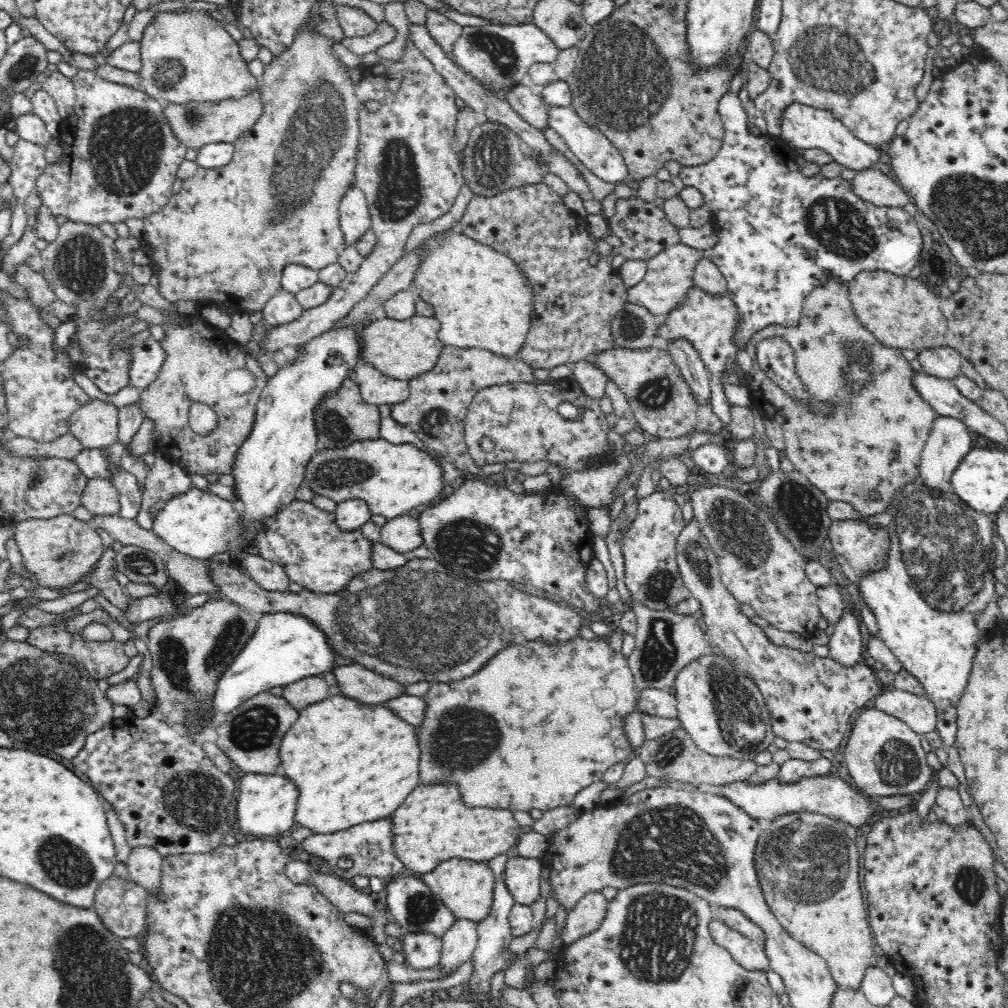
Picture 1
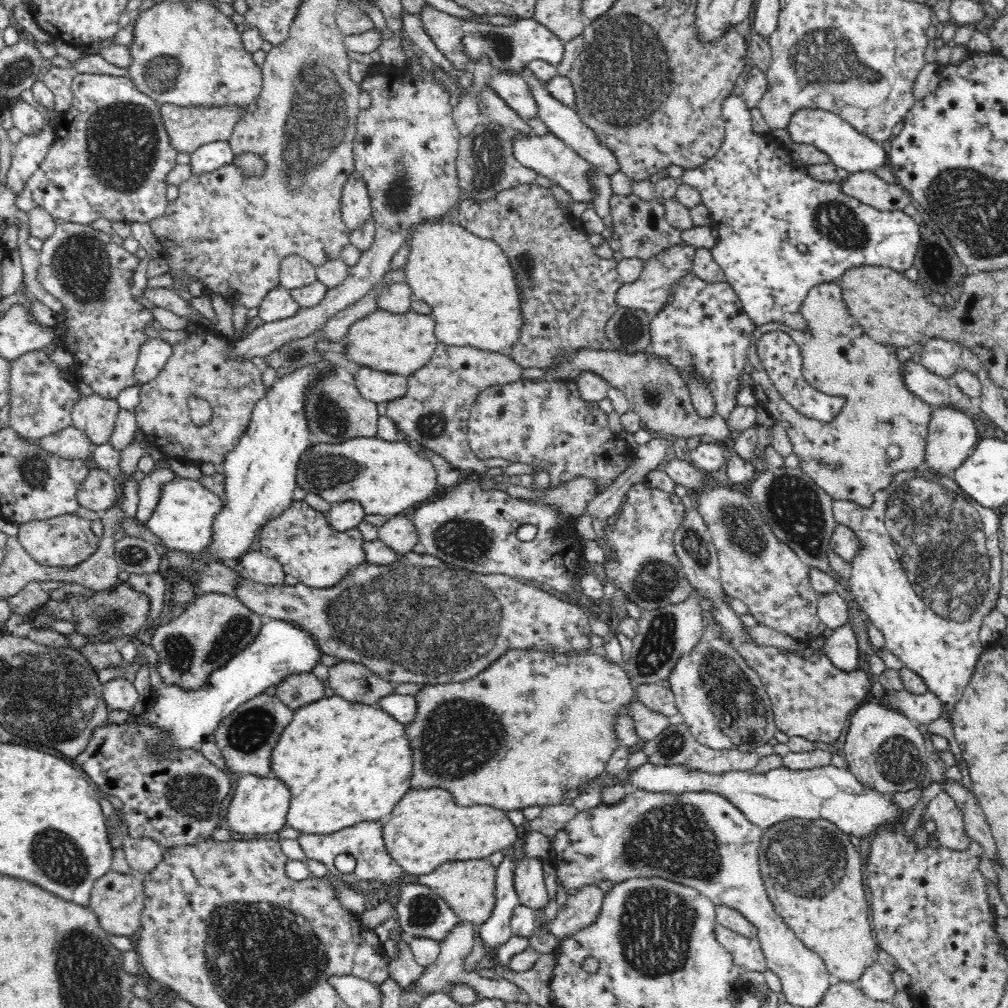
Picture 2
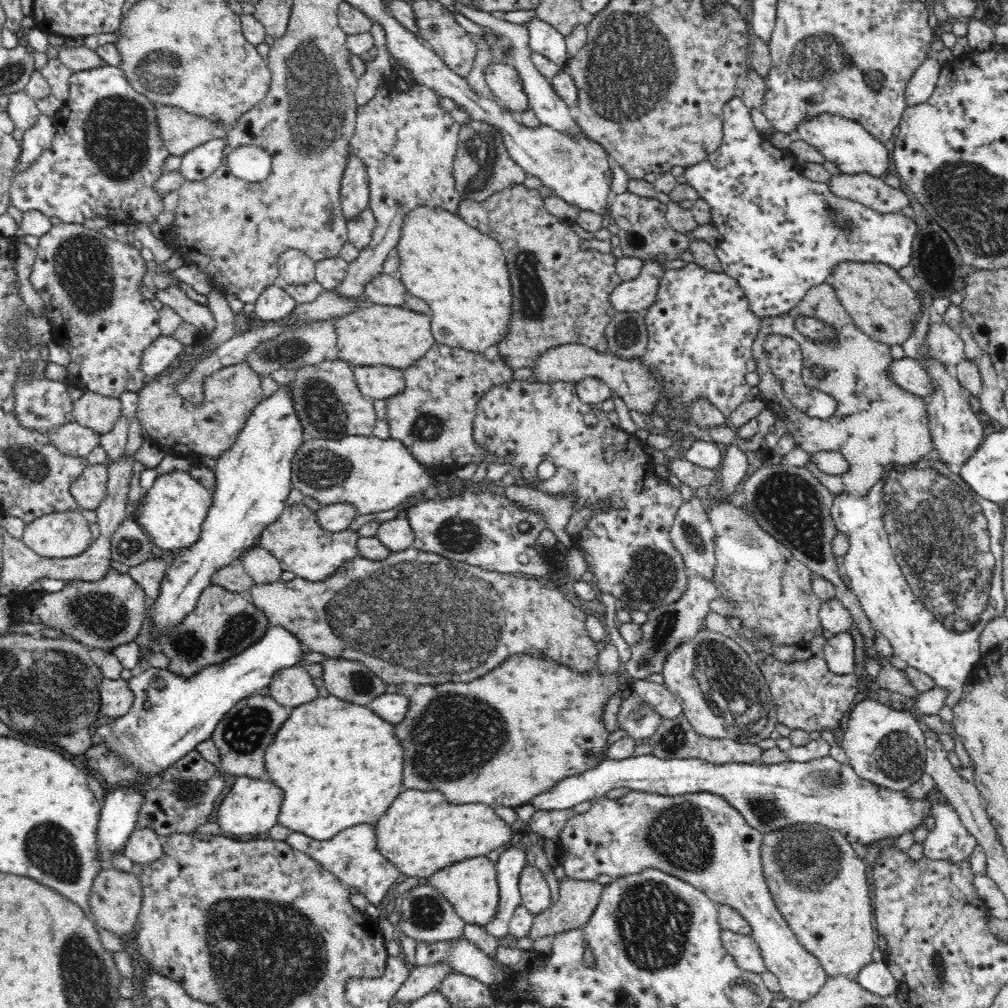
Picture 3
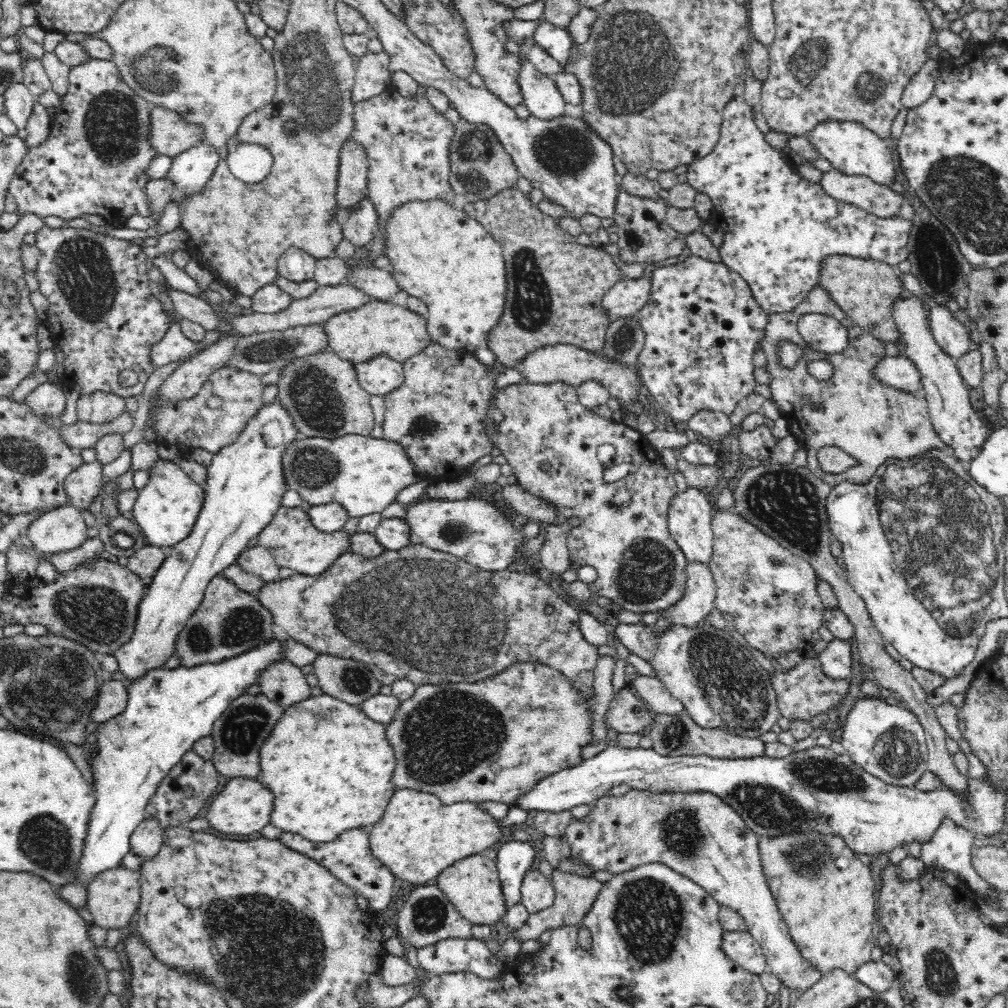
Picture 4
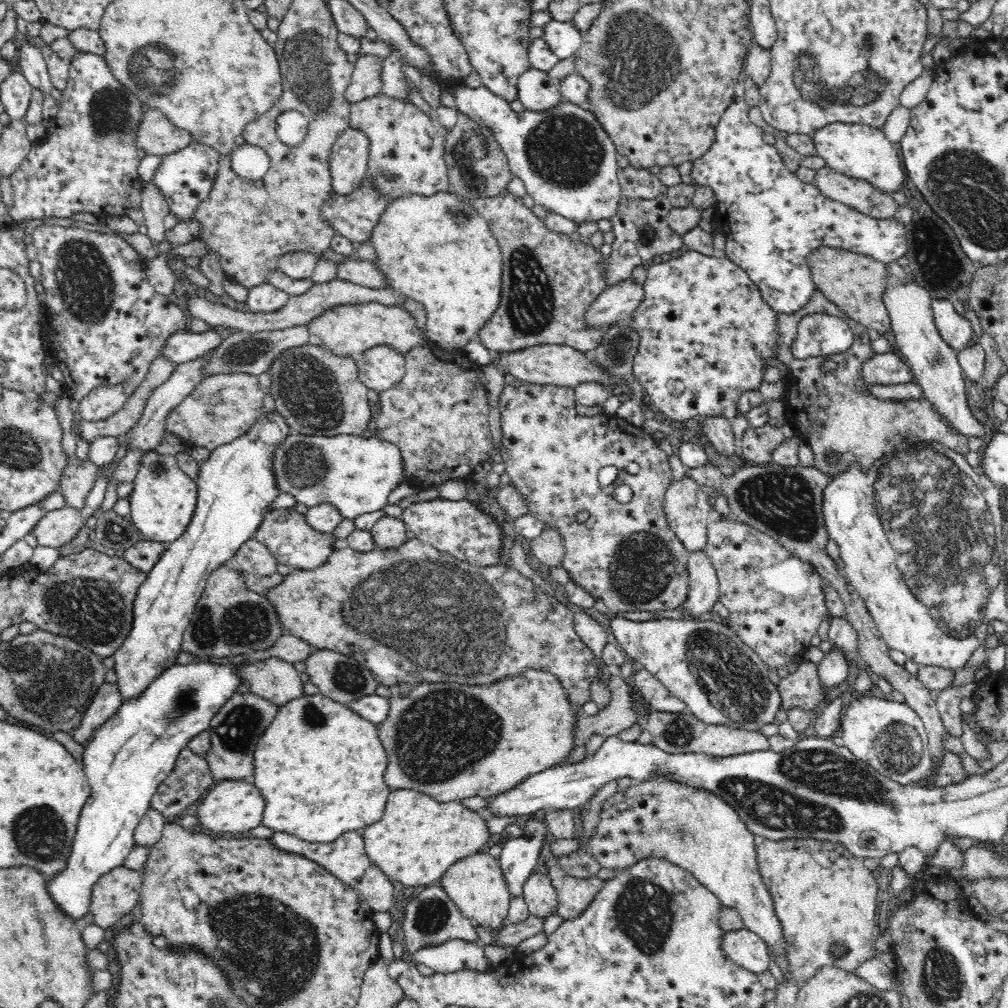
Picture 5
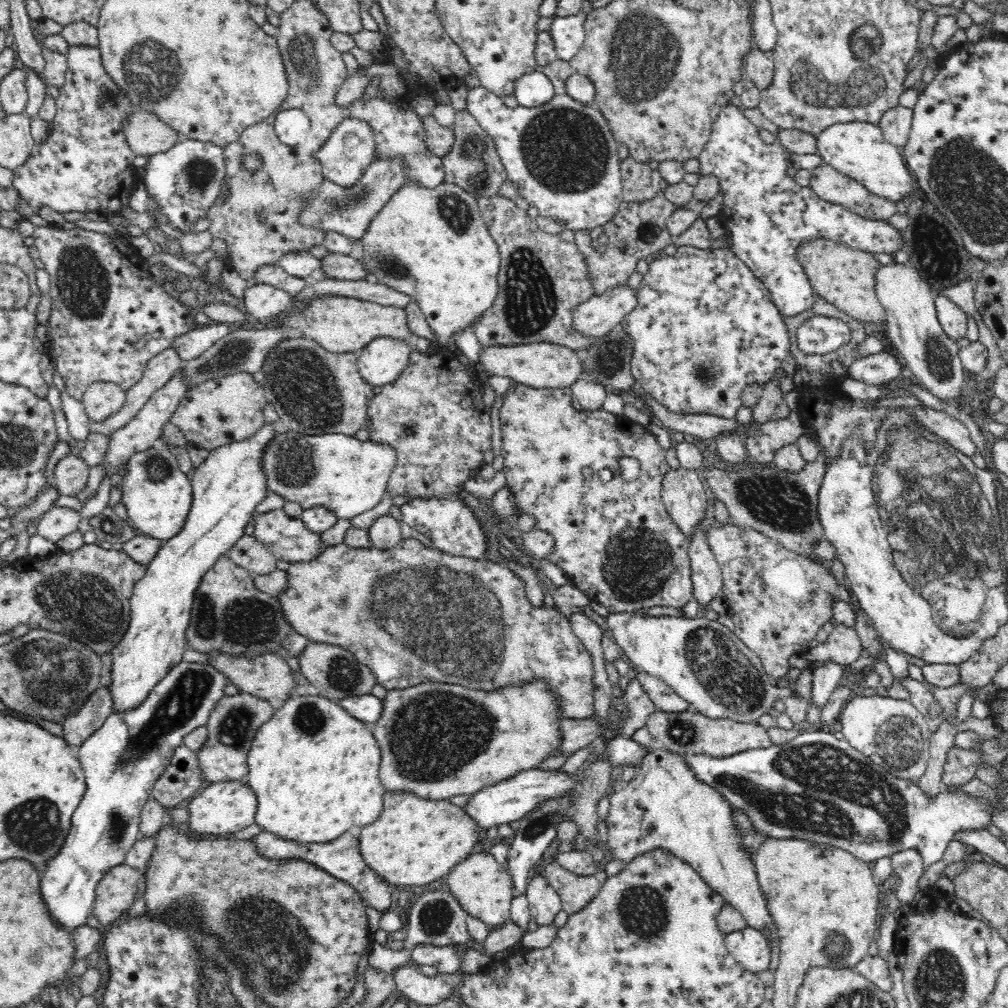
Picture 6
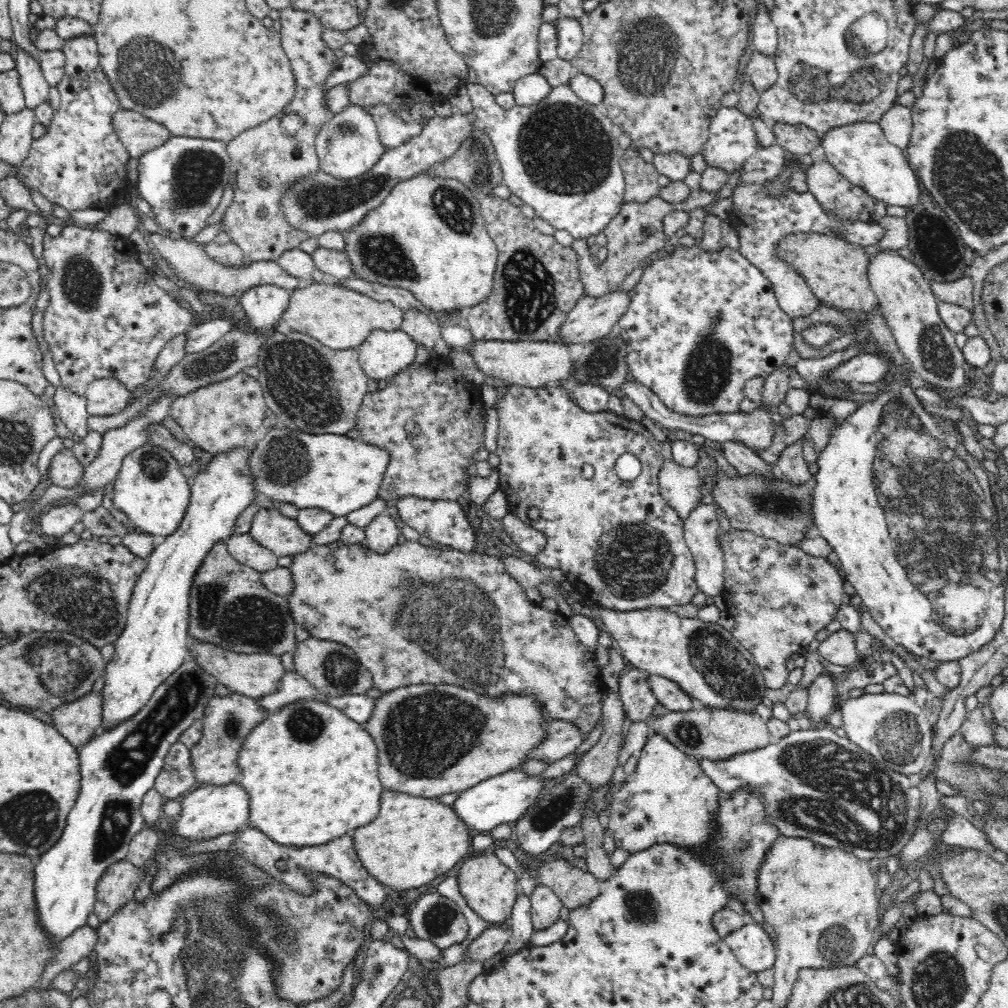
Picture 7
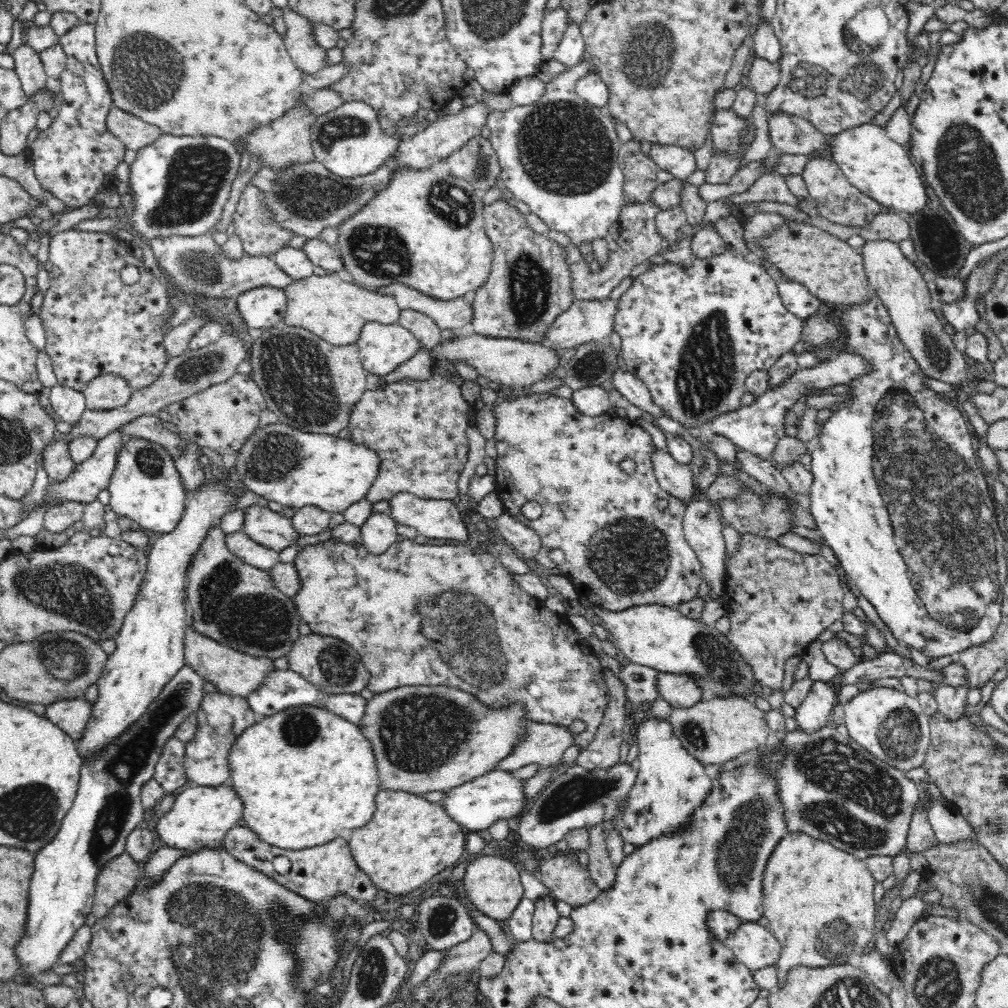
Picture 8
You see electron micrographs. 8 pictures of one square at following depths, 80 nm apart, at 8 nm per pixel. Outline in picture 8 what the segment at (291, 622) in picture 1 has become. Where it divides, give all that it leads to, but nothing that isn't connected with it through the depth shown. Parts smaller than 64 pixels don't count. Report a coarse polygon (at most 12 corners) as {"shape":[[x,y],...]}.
{"shape":[[184,665],[83,758],[60,832],[35,853],[15,953],[30,977],[92,912],[99,872],[144,820],[142,787],[200,708]]}

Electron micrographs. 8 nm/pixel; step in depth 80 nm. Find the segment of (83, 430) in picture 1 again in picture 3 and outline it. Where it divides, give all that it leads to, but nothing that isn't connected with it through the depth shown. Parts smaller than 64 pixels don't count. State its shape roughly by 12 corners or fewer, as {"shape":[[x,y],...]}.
{"shape":[[88,390],[73,402],[73,420],[99,438],[112,430],[120,399]]}

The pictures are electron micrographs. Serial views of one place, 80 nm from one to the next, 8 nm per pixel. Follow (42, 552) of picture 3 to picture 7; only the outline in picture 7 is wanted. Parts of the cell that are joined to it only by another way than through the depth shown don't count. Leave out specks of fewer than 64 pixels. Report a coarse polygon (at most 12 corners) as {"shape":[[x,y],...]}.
{"shape":[[58,505],[41,516],[43,536],[60,538],[81,522],[78,505]]}

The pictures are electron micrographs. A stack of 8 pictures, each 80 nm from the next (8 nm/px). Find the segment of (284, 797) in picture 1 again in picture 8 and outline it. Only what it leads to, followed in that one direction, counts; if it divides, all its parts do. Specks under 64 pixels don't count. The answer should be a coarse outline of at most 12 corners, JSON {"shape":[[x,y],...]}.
{"shape":[[230,783],[176,794],[156,832],[165,846],[216,846],[242,820]]}

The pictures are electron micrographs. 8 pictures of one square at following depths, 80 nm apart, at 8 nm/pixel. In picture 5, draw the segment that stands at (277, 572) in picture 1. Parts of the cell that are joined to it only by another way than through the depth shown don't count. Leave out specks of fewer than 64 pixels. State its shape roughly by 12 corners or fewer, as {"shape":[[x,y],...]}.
{"shape":[[247,540],[226,566],[259,577],[277,573],[270,549]]}

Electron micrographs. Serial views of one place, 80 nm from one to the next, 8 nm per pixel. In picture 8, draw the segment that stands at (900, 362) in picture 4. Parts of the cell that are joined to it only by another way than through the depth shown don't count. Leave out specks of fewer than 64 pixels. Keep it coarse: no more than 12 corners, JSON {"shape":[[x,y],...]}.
{"shape":[[846,351],[799,369],[750,406],[706,422],[764,460],[788,431],[784,414],[808,388],[849,384],[871,360]]}

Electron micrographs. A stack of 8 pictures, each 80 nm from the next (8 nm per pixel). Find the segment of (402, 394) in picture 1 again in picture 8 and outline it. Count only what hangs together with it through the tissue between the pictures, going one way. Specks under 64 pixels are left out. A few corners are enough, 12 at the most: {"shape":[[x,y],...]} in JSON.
{"shape":[[366,323],[356,343],[379,377],[422,349],[399,323]]}

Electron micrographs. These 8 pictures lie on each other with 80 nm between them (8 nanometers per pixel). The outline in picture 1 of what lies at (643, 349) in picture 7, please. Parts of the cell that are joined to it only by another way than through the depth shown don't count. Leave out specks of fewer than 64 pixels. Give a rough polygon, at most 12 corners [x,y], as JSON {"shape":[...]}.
{"shape":[[694,286],[657,336],[689,340],[709,371],[710,405],[728,428],[738,307]]}

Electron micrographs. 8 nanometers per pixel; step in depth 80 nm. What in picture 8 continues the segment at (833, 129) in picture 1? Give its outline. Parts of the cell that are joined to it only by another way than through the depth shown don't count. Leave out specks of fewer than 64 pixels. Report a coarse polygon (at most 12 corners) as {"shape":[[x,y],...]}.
{"shape":[[861,124],[826,140],[848,182],[912,215],[928,187],[904,146]]}

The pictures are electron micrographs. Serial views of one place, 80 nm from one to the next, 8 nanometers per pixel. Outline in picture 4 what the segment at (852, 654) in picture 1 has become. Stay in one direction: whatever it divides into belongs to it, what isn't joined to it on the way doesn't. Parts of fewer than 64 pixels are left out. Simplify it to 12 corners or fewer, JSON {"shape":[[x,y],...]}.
{"shape":[[834,638],[818,655],[832,679],[852,674],[850,641]]}

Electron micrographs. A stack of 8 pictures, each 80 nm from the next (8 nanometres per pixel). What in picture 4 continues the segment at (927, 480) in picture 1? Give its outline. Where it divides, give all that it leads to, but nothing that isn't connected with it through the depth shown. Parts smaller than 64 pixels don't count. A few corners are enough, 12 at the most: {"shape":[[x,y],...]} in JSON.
{"shape":[[893,304],[904,354],[919,368],[944,450],[965,465],[991,428],[976,415],[955,360],[934,341],[926,310]]}

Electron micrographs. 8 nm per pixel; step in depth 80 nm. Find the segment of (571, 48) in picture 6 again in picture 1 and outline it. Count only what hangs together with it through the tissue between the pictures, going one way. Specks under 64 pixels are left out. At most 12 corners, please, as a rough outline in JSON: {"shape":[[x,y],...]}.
{"shape":[[534,24],[464,27],[449,56],[506,99],[534,64],[553,64]]}

